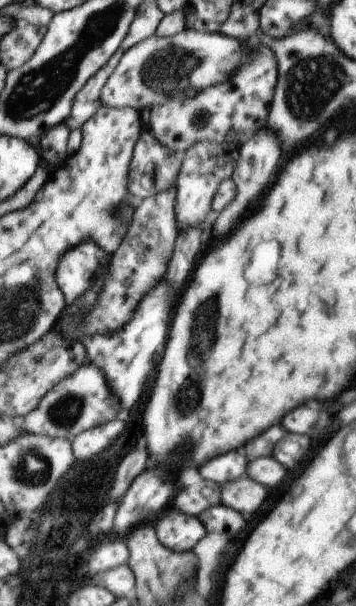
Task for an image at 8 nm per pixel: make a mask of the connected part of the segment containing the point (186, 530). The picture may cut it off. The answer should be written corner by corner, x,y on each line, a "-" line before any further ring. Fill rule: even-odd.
176,509
162,517
155,527
157,538
172,551
192,551
206,535
199,517
183,514

